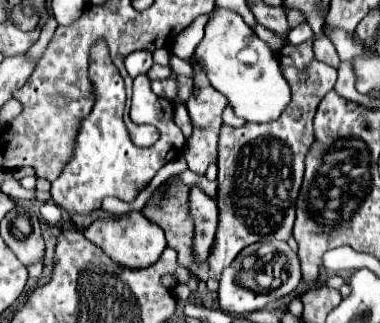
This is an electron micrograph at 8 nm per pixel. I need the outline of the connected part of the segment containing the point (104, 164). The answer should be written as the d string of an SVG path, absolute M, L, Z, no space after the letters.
M97 40L91 46L89 56L89 80L95 92L95 106L91 114L81 122L79 136L75 142L75 154L71 164L63 174L51 184L51 196L57 206L75 214L89 214L101 208L105 196L115 196L121 200L135 200L139 188L143 188L157 174L161 166L177 158L185 148L185 136L173 122L173 104L159 100L159 132L161 138L151 148L137 148L129 140L127 126L123 122L125 106L125 86L119 70L109 58L109 48L105 40Z

